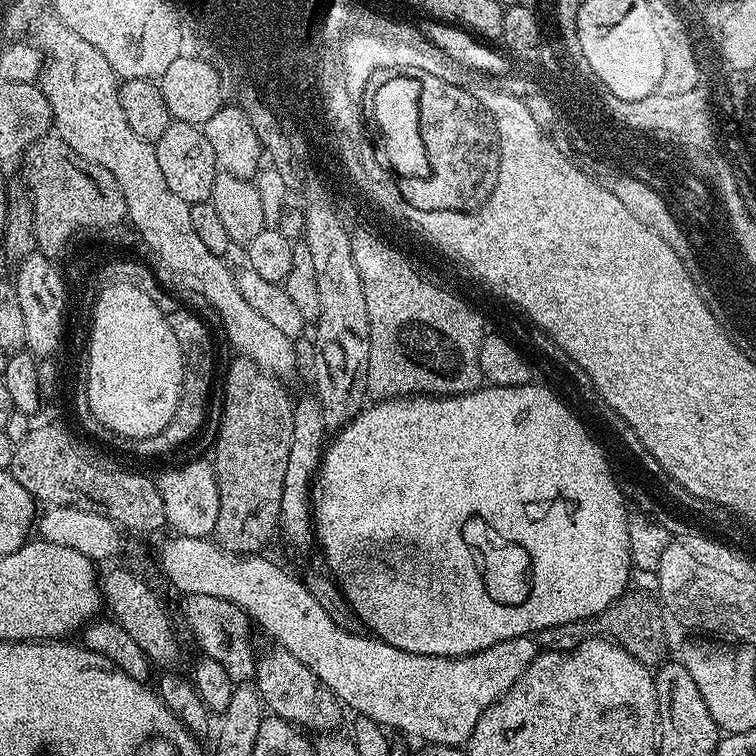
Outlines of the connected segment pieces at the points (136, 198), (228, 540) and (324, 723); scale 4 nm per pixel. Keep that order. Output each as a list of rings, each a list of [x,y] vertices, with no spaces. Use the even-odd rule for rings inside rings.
[[[59,18],[51,19],[45,19],[39,25],[40,33],[34,40],[41,53],[46,54],[38,84],[44,89],[52,107],[55,135],[65,140],[70,150],[78,150],[82,158],[90,158],[90,162],[98,162],[103,168],[110,170],[110,174],[114,174],[114,178],[123,185],[128,204],[132,204],[132,211],[127,214],[127,219],[136,216],[136,220],[131,223],[135,235],[140,240],[146,236],[148,240],[152,240],[152,246],[147,250],[149,253],[156,248],[155,252],[164,252],[164,260],[168,260],[168,256],[188,256],[188,264],[196,264],[196,268],[208,268],[208,264],[212,264],[212,259],[216,256],[206,250],[202,238],[198,238],[198,233],[194,231],[194,222],[190,222],[192,205],[182,202],[182,198],[178,198],[178,194],[174,194],[174,190],[166,186],[166,177],[158,166],[155,147],[149,141],[138,138],[138,134],[134,134],[134,130],[130,130],[130,125],[126,123],[126,114],[122,114],[120,101],[121,81],[116,71],[110,66],[110,62],[106,62],[106,58],[102,58],[100,51],[86,42],[86,38],[78,38],[78,34],[74,34],[74,30],[66,27]],[[180,240],[184,240],[188,248],[176,248]]]
[[[237,358],[228,368],[224,376],[224,413],[220,416],[220,433],[216,436],[216,481],[218,482],[218,498],[220,509],[218,510],[218,522],[216,523],[215,539],[229,552],[237,554],[260,554],[265,551],[268,539],[278,532],[280,523],[280,507],[282,506],[282,482],[286,482],[286,462],[290,462],[290,438],[294,435],[294,418],[292,410],[294,407],[293,397],[288,397],[288,392],[283,388],[281,381],[269,371],[263,370],[250,359]]]
[[[268,646],[256,657],[254,687],[271,715],[280,716],[312,734],[332,734],[346,715],[340,700],[294,654],[279,646]],[[309,728],[309,729],[308,729]],[[312,731],[312,732],[311,732]]]

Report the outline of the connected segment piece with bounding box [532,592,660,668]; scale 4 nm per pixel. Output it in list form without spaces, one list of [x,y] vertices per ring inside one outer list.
[[[627,592],[612,603],[606,611],[600,612],[589,620],[575,620],[557,626],[543,627],[542,630],[533,633],[532,637],[539,651],[569,652],[584,640],[601,636],[612,639],[648,667],[658,666],[656,658],[660,654],[660,632],[654,616],[654,606],[646,598],[630,596]]]

